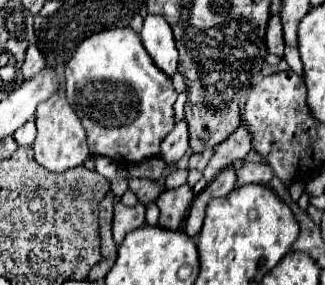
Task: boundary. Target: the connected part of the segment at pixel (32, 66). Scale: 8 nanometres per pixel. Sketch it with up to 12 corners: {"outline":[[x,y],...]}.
{"outline":[[35,44],[27,48],[23,78],[29,80],[45,68],[45,56]]}

